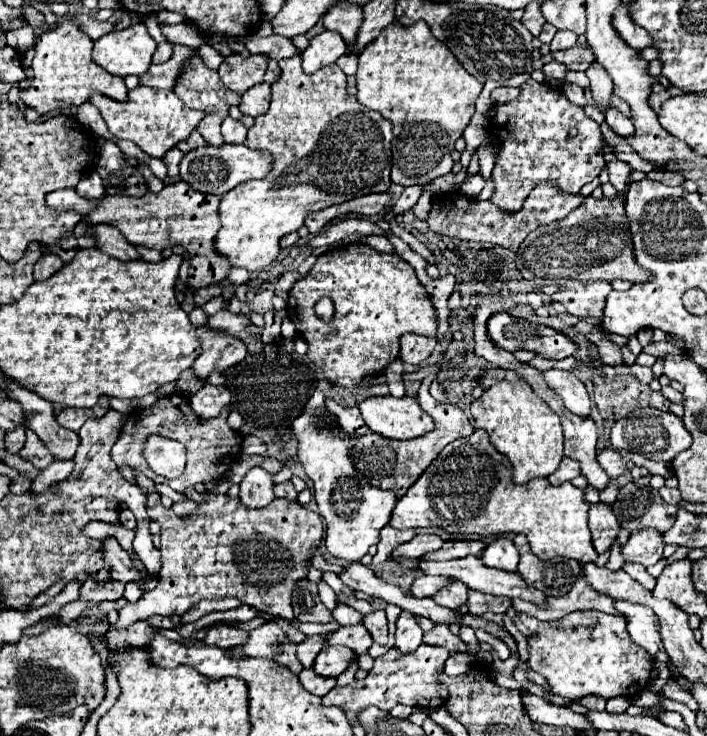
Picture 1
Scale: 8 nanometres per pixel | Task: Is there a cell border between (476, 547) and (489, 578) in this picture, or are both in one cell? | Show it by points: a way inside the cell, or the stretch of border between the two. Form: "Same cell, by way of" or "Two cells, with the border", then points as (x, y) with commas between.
Two cells, with the border (423, 559), (431, 561), (446, 561), (460, 559), (471, 555), (480, 556)

